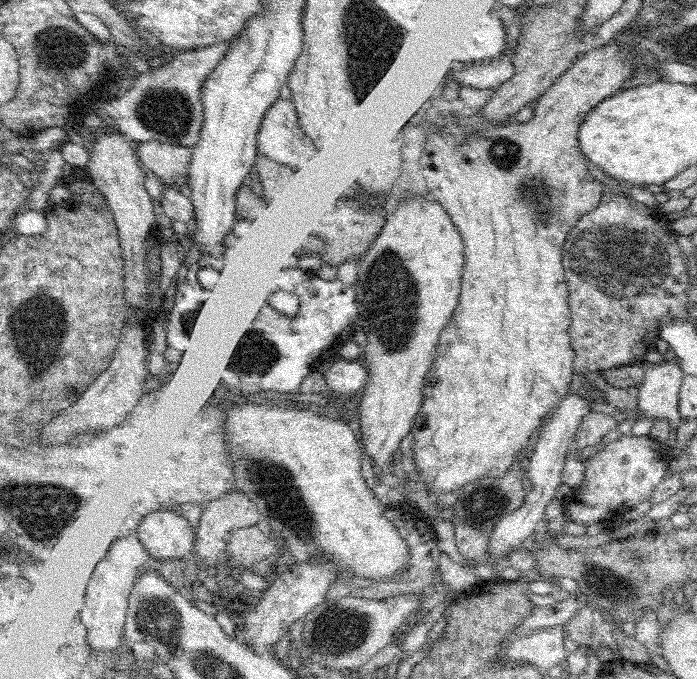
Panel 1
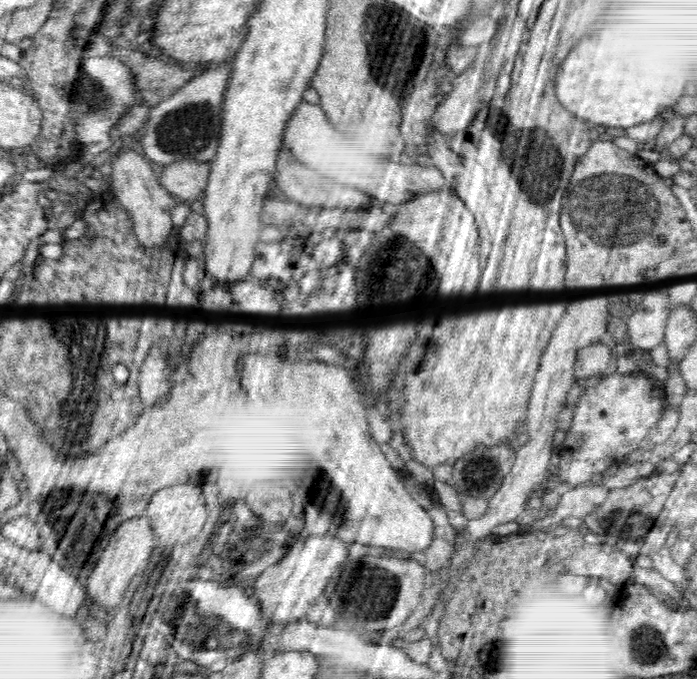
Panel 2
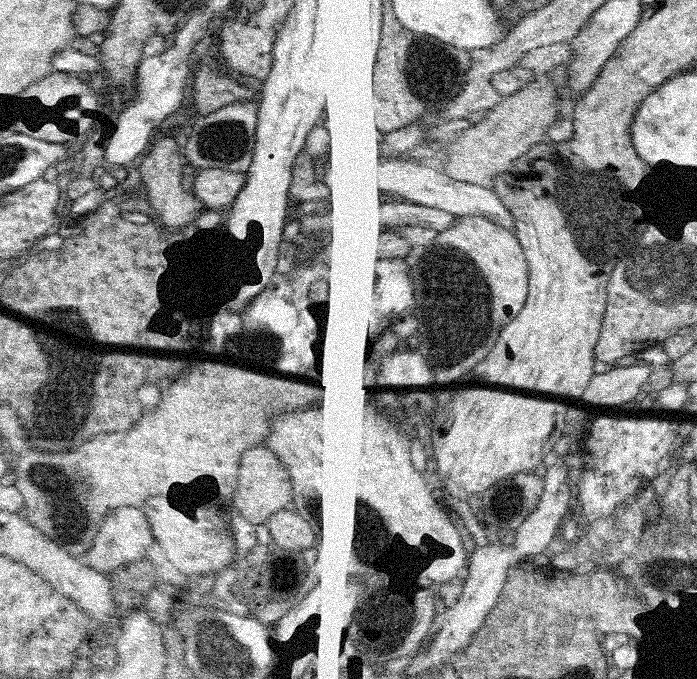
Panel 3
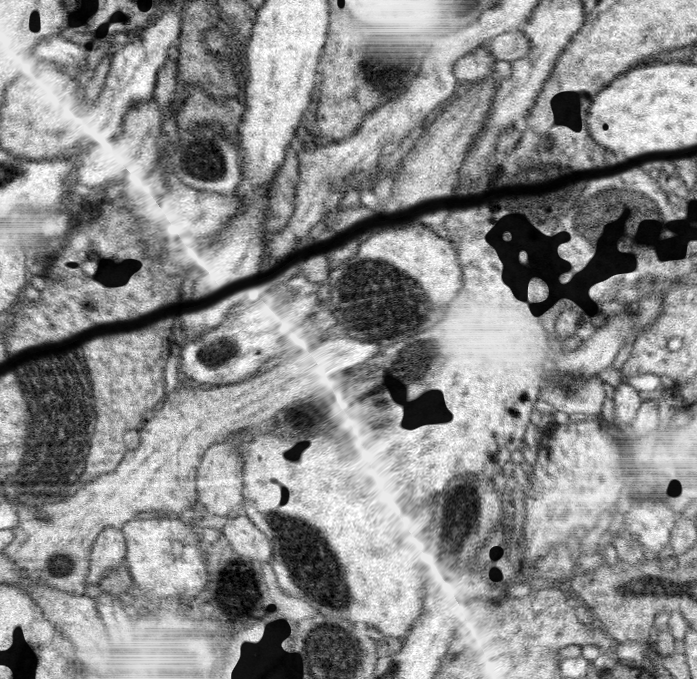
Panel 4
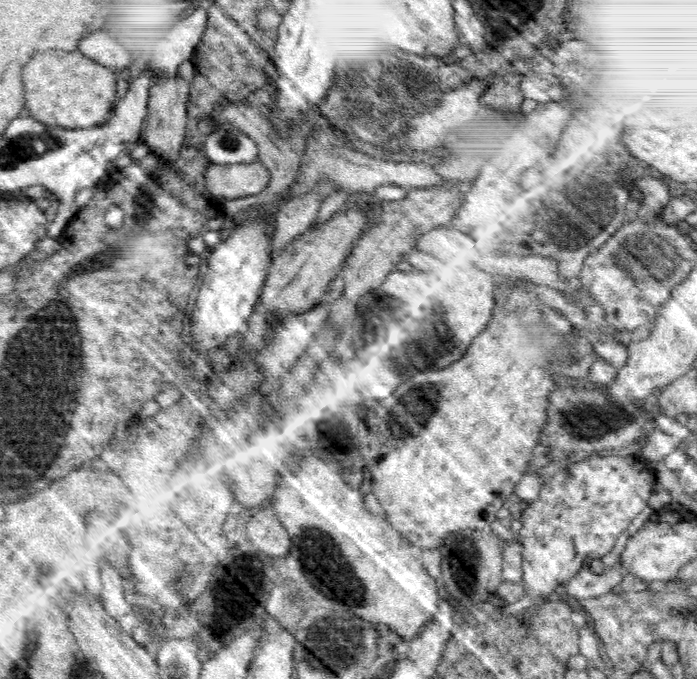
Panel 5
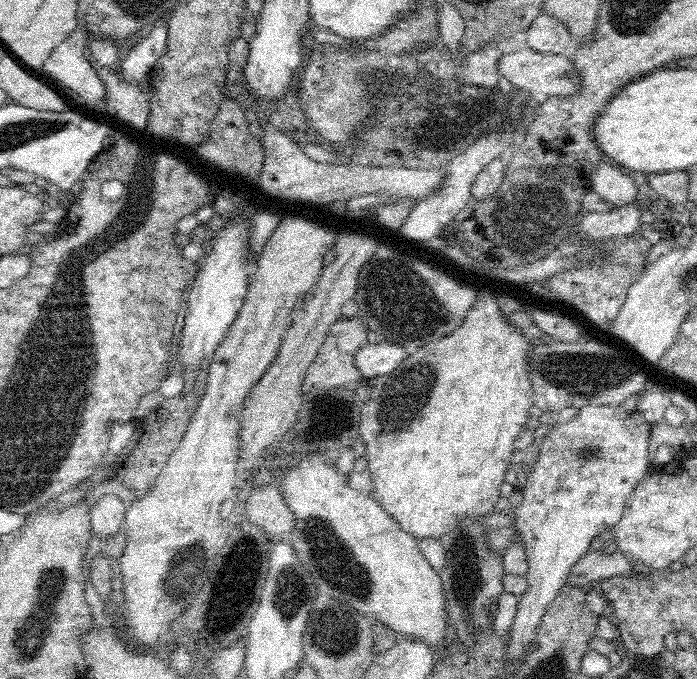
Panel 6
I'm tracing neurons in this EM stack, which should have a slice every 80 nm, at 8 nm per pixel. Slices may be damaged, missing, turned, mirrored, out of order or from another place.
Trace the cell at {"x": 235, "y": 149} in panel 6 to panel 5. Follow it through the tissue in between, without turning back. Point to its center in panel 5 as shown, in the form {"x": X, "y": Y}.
{"x": 281, "y": 157}

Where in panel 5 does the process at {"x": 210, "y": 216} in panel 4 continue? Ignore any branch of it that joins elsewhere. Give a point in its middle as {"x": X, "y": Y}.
{"x": 233, "y": 182}

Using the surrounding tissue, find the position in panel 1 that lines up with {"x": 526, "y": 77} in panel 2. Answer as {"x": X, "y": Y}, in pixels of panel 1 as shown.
{"x": 553, "y": 119}

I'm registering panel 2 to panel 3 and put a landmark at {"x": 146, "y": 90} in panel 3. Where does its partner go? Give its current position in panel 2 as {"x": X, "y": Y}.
{"x": 89, "y": 92}

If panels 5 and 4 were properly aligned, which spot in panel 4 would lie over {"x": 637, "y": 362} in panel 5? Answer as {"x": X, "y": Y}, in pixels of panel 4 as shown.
{"x": 609, "y": 328}

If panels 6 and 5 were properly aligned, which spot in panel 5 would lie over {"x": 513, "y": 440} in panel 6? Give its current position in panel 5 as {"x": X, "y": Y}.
{"x": 508, "y": 475}

